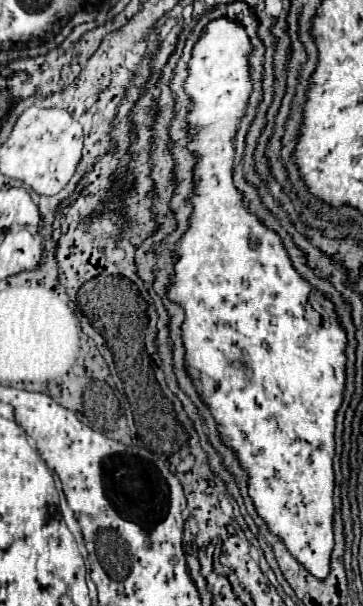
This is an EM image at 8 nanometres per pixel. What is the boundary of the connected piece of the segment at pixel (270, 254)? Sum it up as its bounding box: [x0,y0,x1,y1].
[168,18,346,578]

